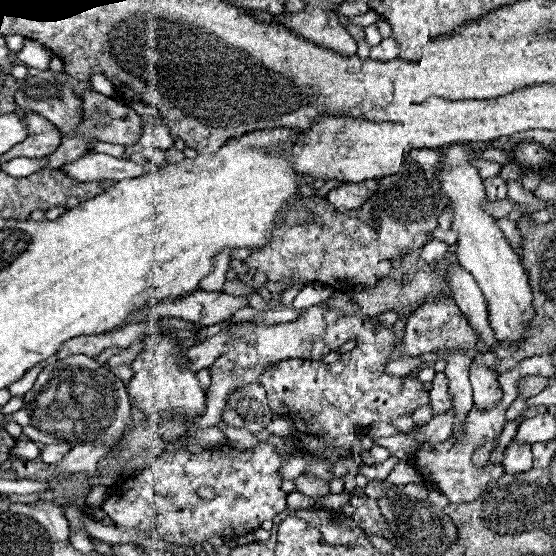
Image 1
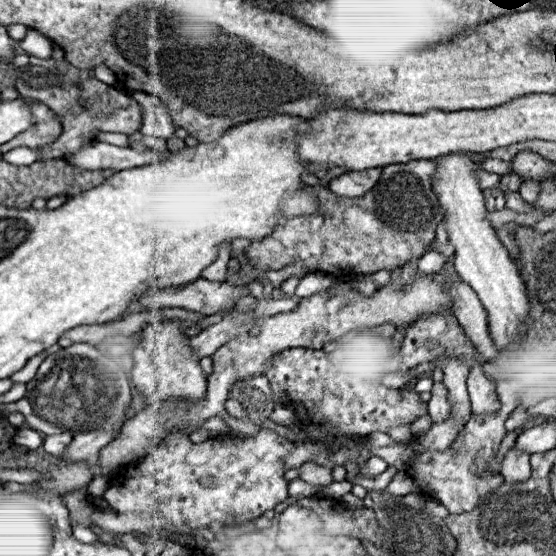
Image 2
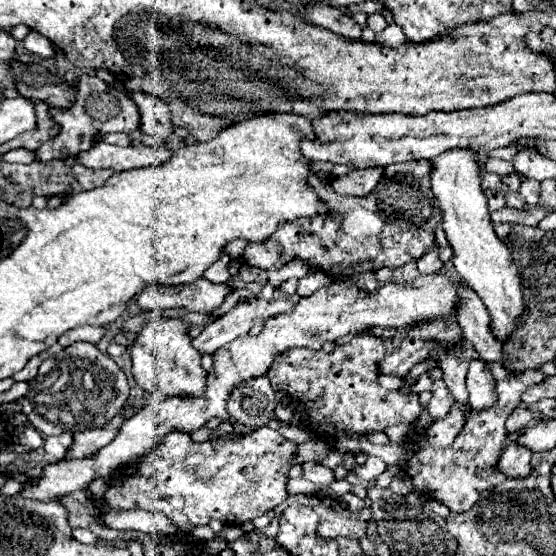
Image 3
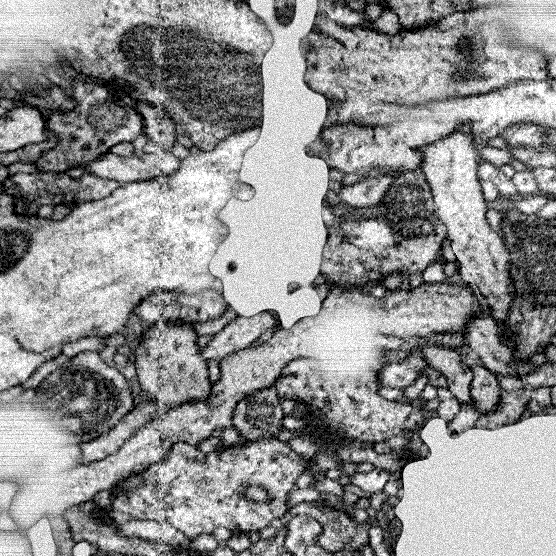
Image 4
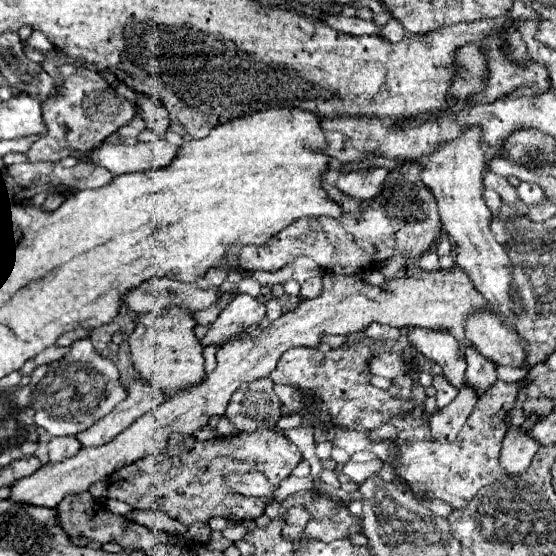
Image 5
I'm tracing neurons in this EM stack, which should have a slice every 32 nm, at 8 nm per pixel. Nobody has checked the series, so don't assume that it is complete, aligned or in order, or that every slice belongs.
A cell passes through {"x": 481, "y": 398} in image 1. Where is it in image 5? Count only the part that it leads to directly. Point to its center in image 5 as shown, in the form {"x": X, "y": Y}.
{"x": 481, "y": 376}

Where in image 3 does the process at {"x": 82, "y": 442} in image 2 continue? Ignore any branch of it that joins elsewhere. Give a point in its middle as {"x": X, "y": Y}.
{"x": 85, "y": 445}

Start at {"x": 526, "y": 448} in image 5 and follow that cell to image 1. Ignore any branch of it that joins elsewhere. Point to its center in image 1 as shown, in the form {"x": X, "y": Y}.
{"x": 518, "y": 459}

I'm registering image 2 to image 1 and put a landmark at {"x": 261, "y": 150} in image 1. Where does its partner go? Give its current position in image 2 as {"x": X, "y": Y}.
{"x": 263, "y": 139}

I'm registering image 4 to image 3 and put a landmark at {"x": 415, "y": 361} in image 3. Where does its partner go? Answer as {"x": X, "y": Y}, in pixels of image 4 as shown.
{"x": 420, "y": 371}

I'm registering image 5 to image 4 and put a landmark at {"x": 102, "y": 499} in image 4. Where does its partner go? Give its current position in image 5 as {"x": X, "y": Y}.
{"x": 97, "y": 489}

